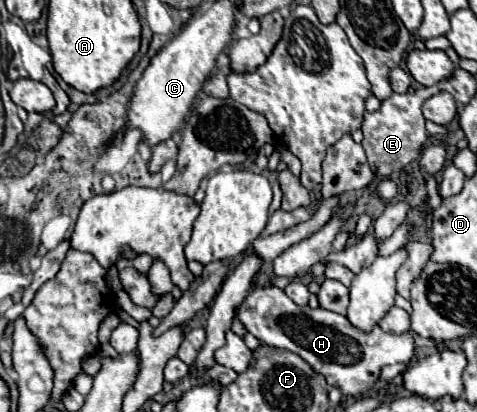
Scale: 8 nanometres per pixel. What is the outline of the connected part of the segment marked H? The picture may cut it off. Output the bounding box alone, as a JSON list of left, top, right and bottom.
[238,286,414,396]

